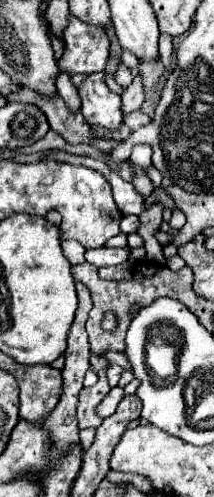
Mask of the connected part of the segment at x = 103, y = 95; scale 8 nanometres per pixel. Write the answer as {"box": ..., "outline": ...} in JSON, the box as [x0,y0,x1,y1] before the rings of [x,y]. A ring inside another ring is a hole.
{"box":[79,72,123,130],"outline":[[[103,72],[91,74],[79,86],[81,112],[91,126],[103,130],[119,130],[123,124],[121,98],[103,82]]]}

